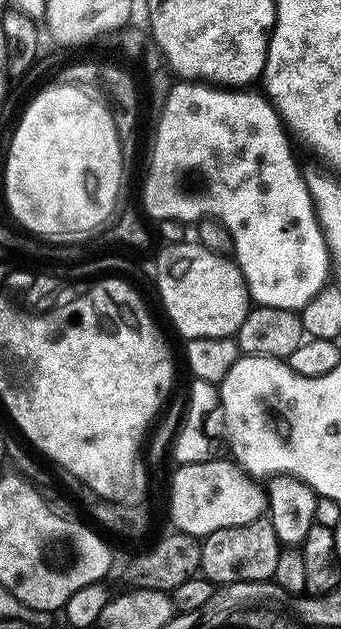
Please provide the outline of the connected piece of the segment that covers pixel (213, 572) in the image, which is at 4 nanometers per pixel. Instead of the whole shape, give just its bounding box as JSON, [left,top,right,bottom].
[200,517,284,585]

